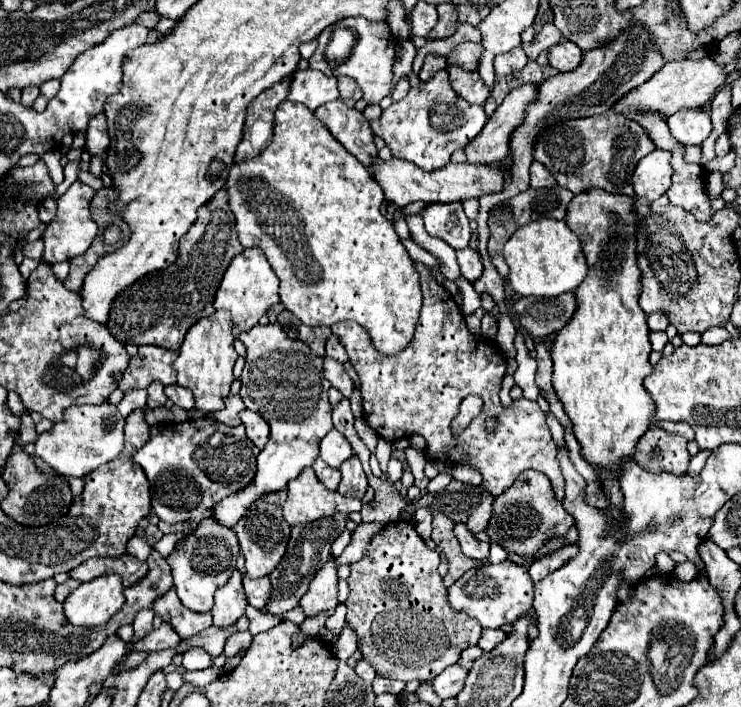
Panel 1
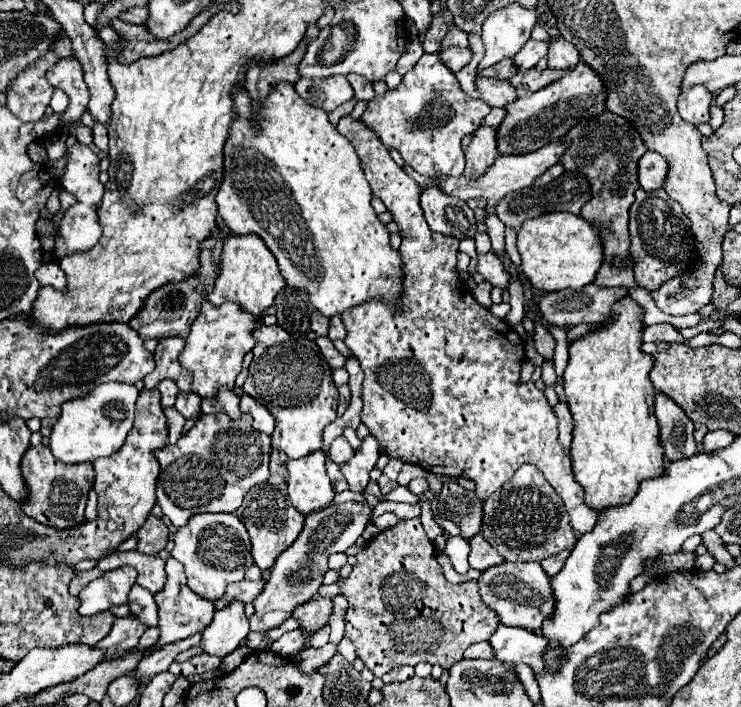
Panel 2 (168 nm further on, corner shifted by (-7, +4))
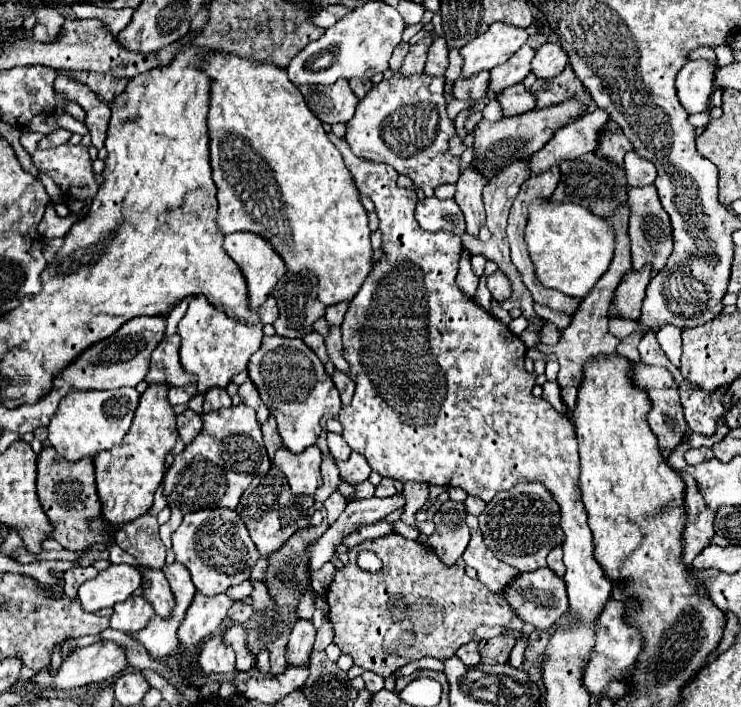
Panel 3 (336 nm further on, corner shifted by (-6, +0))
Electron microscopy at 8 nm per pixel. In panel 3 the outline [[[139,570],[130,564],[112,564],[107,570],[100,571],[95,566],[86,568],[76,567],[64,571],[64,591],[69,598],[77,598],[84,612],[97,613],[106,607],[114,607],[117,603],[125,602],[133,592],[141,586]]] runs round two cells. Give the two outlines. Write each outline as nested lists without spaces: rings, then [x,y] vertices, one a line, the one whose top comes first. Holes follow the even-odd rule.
[[[112,564],[107,570],[100,571],[96,578],[86,580],[79,586],[77,599],[84,612],[97,613],[98,610],[106,607],[114,607],[117,603],[125,602],[133,595],[133,592],[141,586],[142,582],[139,570],[130,564]]]
[[[88,566],[86,568],[76,567],[67,569],[64,571],[64,591],[69,598],[76,598],[79,586],[86,580],[96,578],[100,570],[97,570],[95,566]]]

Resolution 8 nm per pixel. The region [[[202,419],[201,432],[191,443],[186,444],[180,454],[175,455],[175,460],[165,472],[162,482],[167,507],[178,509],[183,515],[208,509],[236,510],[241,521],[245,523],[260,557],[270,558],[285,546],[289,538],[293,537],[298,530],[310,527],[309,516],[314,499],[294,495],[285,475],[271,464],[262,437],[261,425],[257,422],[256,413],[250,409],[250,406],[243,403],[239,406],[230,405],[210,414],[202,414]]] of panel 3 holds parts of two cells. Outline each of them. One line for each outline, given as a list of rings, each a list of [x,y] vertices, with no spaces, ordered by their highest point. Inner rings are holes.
[[[230,405],[202,414],[202,419],[201,432],[175,455],[162,480],[167,507],[178,509],[183,515],[208,509],[236,510],[253,478],[267,474],[271,465],[261,425],[250,406]]]
[[[270,465],[267,474],[253,478],[249,489],[245,490],[237,505],[236,512],[245,523],[251,541],[256,546],[260,557],[272,557],[277,550],[288,543],[289,538],[300,529],[309,526],[309,516],[314,505],[313,497],[298,497],[291,492],[285,475],[275,465]]]

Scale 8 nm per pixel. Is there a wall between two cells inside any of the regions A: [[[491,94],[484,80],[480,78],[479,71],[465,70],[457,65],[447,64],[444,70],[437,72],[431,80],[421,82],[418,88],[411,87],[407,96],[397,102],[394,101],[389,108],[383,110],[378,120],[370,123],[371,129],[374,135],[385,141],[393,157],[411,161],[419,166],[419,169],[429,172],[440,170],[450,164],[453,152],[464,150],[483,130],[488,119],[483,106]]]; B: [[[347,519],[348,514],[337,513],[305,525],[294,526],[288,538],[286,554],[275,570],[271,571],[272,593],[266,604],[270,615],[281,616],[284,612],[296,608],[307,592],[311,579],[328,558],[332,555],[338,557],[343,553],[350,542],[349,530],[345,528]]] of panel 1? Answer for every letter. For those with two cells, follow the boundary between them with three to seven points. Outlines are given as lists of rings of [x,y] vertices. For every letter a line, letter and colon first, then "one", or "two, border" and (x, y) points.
A: two, border (444, 68), (448, 75), (450, 86), (464, 100), (482, 107)
B: two, border (345, 528), (332, 542), (332, 554)

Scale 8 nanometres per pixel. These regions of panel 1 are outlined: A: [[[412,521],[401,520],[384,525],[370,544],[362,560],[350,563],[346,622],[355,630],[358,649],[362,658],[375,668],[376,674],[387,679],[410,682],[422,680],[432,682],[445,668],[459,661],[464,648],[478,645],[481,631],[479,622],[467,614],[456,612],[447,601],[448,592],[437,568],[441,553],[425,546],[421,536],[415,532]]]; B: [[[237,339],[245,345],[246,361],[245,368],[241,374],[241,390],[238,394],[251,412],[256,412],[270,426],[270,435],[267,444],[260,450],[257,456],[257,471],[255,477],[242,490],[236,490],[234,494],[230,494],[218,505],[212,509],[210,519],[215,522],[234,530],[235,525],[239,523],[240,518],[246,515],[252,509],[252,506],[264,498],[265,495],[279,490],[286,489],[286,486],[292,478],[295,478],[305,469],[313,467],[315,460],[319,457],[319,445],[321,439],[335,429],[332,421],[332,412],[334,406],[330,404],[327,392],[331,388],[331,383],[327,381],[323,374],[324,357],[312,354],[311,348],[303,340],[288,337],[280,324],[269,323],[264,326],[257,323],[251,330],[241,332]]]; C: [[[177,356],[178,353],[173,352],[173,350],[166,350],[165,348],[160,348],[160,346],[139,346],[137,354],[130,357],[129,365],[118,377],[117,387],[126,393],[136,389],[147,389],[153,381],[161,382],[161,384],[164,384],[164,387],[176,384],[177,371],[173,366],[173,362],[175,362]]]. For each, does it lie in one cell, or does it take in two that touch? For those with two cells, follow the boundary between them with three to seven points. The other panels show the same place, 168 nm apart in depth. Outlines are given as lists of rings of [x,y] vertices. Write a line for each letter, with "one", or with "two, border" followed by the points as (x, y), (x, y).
A: one
B: one
C: one

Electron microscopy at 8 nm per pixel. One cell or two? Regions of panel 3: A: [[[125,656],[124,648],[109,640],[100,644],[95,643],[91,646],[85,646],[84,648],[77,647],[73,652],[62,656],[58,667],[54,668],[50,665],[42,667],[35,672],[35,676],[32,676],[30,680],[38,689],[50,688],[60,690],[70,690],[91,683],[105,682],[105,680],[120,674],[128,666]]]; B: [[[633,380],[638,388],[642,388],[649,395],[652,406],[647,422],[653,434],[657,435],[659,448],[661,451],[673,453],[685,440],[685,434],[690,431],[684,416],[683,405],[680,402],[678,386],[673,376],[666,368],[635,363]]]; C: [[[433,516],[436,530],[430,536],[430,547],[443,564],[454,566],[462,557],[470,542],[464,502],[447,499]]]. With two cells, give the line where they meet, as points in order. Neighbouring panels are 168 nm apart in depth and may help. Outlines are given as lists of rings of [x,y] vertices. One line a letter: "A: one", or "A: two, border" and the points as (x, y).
A: one
B: one
C: one

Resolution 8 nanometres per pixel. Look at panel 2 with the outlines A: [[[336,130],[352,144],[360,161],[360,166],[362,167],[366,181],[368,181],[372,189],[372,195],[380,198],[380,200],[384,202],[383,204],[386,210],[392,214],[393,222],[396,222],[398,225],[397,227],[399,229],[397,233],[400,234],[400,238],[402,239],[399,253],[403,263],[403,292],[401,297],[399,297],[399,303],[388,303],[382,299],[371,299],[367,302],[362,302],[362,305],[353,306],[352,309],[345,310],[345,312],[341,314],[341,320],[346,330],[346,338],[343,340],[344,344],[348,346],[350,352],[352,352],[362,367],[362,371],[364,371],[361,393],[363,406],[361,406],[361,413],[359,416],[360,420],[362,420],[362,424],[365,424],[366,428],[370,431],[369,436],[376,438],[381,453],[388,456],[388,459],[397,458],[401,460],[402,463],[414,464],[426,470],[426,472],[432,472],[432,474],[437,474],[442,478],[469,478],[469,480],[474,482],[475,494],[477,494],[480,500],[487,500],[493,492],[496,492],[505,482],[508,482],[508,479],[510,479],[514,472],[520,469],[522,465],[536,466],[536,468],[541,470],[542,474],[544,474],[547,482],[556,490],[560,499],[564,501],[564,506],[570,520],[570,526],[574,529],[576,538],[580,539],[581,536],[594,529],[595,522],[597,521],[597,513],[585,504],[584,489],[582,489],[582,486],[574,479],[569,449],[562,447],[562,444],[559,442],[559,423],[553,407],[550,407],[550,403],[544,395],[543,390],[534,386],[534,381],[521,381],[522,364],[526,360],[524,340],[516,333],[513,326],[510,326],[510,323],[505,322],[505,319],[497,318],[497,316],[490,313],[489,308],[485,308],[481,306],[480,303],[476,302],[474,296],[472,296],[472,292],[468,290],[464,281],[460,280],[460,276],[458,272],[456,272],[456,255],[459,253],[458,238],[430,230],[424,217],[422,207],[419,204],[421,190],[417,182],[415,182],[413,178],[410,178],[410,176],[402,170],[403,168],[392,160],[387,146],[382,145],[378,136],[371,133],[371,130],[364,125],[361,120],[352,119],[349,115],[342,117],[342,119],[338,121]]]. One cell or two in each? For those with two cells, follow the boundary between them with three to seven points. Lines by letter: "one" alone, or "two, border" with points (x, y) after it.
A: one

